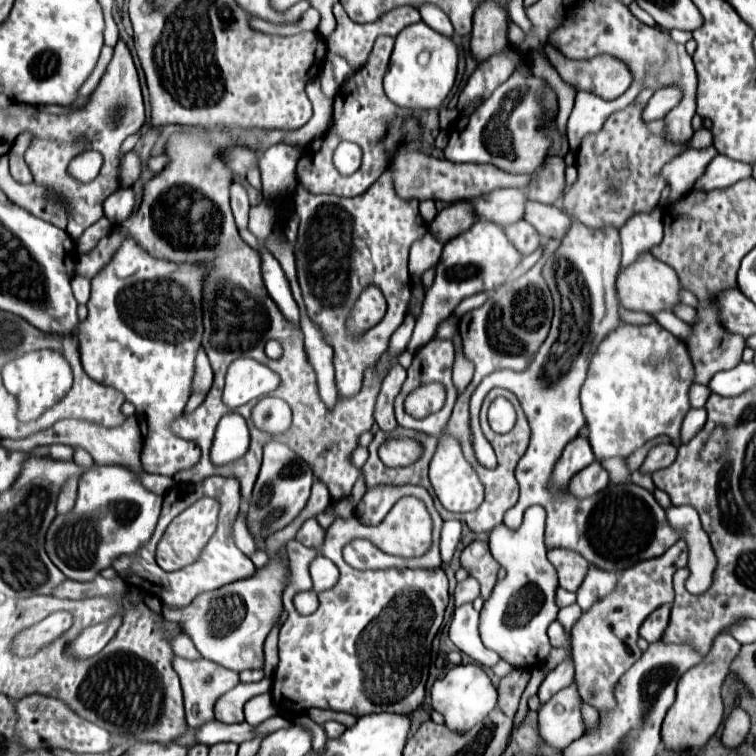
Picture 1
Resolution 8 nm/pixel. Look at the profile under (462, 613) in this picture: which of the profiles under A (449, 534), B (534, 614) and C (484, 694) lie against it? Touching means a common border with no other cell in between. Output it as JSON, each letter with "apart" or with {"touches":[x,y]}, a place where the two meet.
{"A":"apart","B":{"touches":[482,639]},"C":{"touches":[479,665]}}

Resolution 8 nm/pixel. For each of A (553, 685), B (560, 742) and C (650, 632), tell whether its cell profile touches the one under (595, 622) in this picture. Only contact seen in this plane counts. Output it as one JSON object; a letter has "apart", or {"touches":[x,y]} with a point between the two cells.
{"A":{"touches":[574,667]},"B":{"touches":[578,692]},"C":{"touches":[649,614]}}

